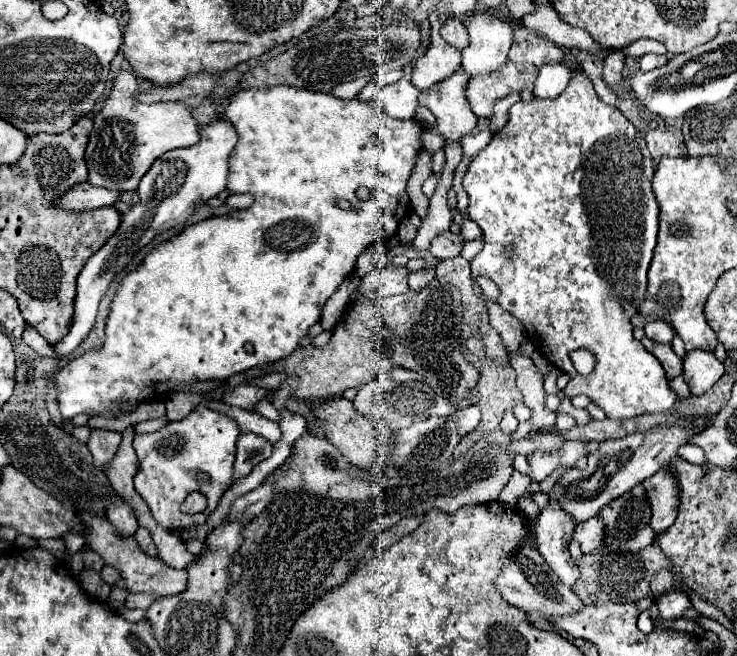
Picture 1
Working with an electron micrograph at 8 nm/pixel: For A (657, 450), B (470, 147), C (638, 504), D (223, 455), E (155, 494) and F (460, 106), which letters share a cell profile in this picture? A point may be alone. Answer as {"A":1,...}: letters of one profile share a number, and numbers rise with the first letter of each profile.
{"A":1,"B":2,"C":3,"D":4,"E":4,"F":5}

